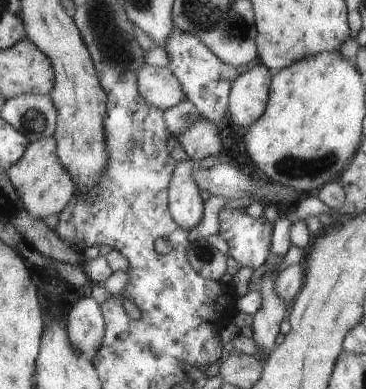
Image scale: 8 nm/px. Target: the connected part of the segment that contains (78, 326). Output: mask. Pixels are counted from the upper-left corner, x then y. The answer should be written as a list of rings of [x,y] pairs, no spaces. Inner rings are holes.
[[[92,296],[83,297],[68,305],[65,321],[71,343],[91,359],[101,347],[105,333],[105,318],[100,305]]]

